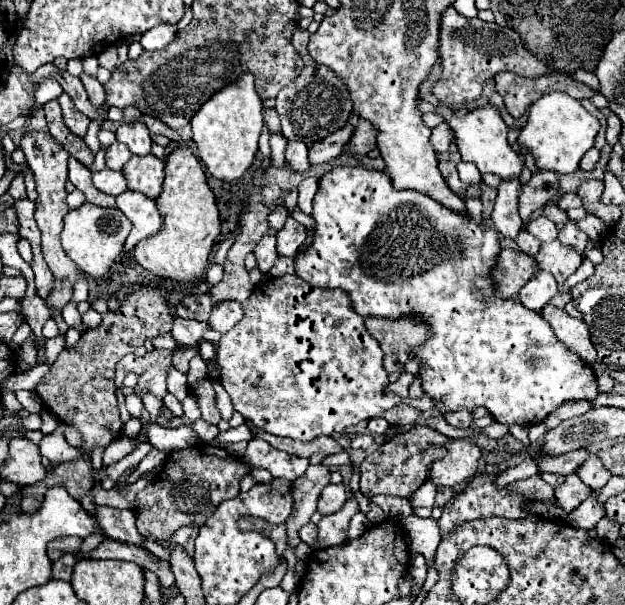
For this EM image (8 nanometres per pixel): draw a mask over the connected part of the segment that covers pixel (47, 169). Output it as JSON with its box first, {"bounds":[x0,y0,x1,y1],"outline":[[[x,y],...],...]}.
{"bounds":[20,132,78,282],"outline":[[[36,132],[36,134],[24,136],[20,148],[24,150],[26,164],[30,166],[32,174],[34,174],[34,180],[36,180],[38,198],[36,198],[34,206],[36,206],[36,222],[38,222],[38,228],[42,232],[42,254],[44,254],[44,260],[46,260],[46,264],[52,270],[54,276],[68,278],[70,282],[76,282],[78,266],[66,256],[66,252],[60,246],[62,220],[64,220],[64,216],[68,212],[68,206],[64,202],[64,198],[66,198],[64,184],[68,180],[68,158],[70,156],[60,144],[56,144],[56,140],[48,132]]]}

